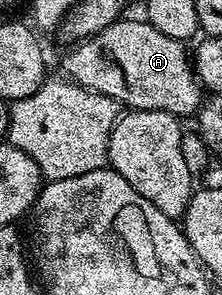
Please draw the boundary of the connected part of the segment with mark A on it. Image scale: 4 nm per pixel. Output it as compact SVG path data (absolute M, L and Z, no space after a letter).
M121 17L93 38L77 41L73 46L76 47L64 58L63 73L68 81L77 82L79 86L85 86L87 90L93 90L102 96L110 96L129 111L157 110L185 116L184 114L195 115L202 105L200 79L196 76L189 51L188 54L184 51L185 43L179 42L177 38L162 36L162 32L158 32L158 28L151 26L147 20L140 19L139 22L136 18Z

